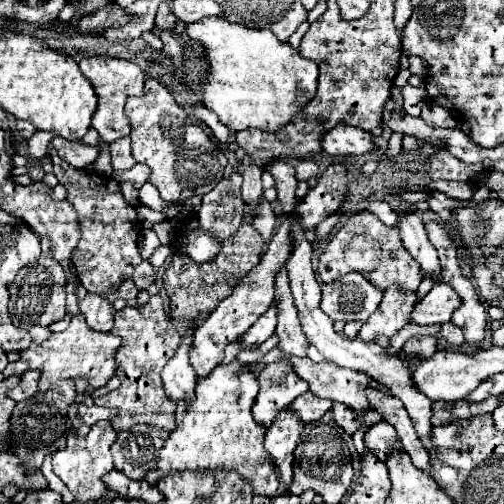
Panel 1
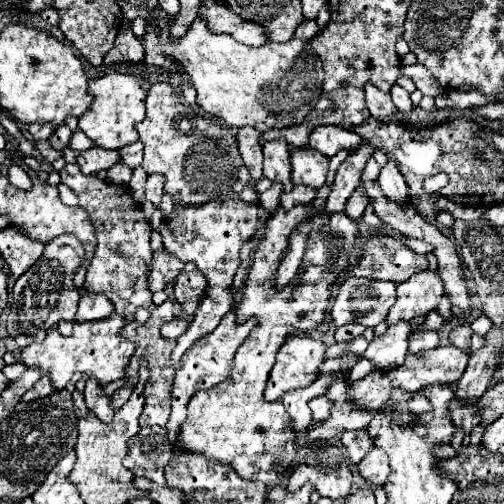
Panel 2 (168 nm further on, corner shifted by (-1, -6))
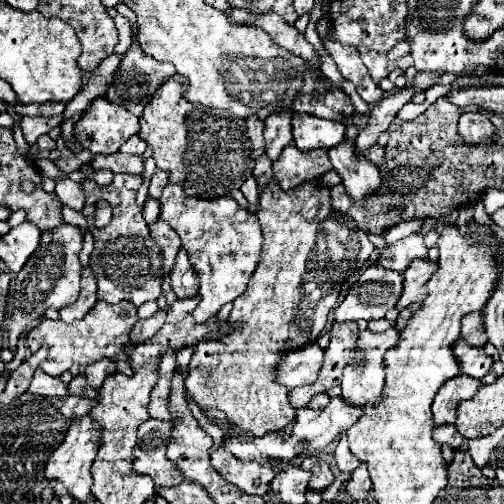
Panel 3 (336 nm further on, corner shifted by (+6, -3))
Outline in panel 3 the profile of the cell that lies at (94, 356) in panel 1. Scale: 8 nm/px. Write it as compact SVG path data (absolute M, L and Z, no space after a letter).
M98 301L94 305L94 309L82 317L80 321L72 321L72 323L64 323L62 319L50 321L50 319L42 319L28 335L26 341L36 341L32 343L30 351L38 351L40 343L48 345L48 359L40 365L48 375L60 377L66 369L70 369L74 363L78 365L90 365L94 363L98 357L110 357L112 361L124 361L124 353L130 347L130 331L132 325L136 325L138 321L138 313L136 307L130 301L122 301L116 305L108 305L106 301Z

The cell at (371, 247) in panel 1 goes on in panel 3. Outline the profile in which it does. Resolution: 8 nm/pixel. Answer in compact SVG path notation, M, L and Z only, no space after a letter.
M414 233L410 237L404 237L404 239L388 245L382 251L378 265L382 265L384 269L402 273L404 269L408 269L412 259L426 257L426 255L428 255L428 247L424 245L424 237L420 233Z

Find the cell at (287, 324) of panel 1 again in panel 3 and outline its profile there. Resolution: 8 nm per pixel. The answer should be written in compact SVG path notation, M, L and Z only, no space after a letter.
M310 343L296 351L288 351L282 355L282 363L276 369L276 379L288 389L312 385L320 373L322 361L324 351L316 343Z

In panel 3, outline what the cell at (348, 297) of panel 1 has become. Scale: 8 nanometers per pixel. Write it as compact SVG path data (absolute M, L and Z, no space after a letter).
M374 265L362 271L358 283L336 309L336 321L376 321L394 309L402 295L404 275Z

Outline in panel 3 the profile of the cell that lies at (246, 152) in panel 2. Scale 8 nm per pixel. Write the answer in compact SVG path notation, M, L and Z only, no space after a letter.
M250 117L246 119L246 129L248 129L248 137L252 141L254 147L254 159L258 159L264 153L264 121L260 121L258 117Z

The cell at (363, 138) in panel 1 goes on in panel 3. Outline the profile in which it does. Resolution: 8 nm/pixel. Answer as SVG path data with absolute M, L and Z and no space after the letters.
M294 113L292 135L300 151L310 151L318 147L330 149L332 145L338 145L346 137L346 127L344 123L320 119L308 113Z

